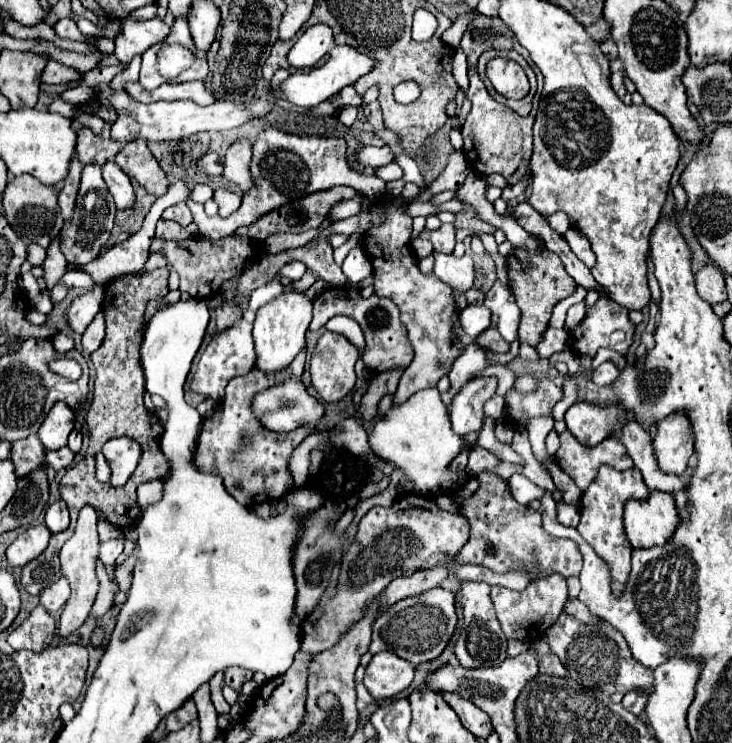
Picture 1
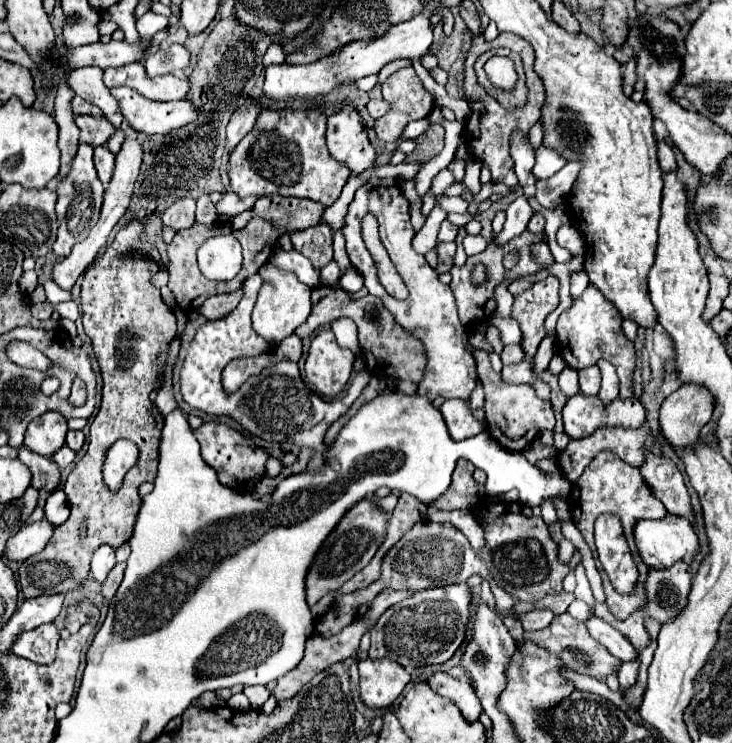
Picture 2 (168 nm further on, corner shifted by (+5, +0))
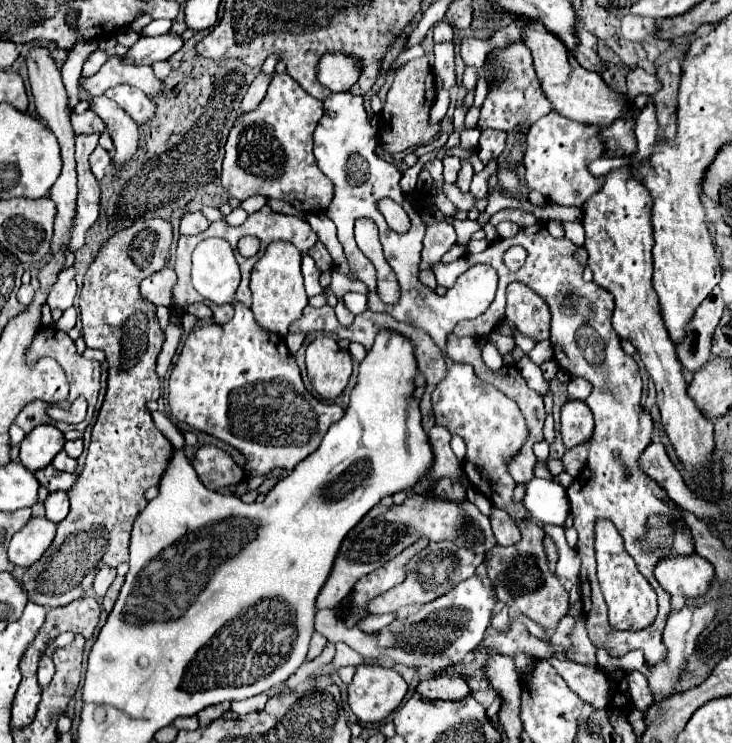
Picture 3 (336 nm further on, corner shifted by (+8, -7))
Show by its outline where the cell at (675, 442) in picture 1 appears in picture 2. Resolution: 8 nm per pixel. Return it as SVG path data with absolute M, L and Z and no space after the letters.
M681 384L661 406L661 432L673 448L699 440L701 428L711 420L715 398L701 384Z

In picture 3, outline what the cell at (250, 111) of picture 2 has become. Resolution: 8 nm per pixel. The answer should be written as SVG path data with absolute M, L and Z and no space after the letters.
M260 73L248 87L248 93L244 95L244 101L240 105L240 113L250 113L252 109L256 109L256 105L264 99L266 95L266 89L268 89L268 81L270 81L270 75L264 75Z

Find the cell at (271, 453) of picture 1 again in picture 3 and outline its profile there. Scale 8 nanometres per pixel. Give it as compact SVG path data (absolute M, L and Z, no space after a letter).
M216 445L198 447L196 457L194 457L194 469L198 477L202 479L202 483L212 491L238 485L246 479L244 469L236 465L230 453L226 453L224 449L218 449Z

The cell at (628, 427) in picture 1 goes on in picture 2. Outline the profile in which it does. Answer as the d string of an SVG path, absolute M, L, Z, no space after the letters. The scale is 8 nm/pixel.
M649 456L641 466L641 474L645 474L645 482L657 494L657 498L665 504L667 512L673 516L681 516L695 524L695 512L691 506L689 492L683 484L683 476L677 470L675 462L667 456Z

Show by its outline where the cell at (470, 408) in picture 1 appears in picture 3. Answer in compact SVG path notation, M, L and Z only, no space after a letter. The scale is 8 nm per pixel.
M434 425L430 429L430 443L432 443L436 461L434 461L430 475L424 477L414 487L414 491L402 505L392 505L388 509L378 509L378 507L370 509L370 513L366 513L366 517L362 517L362 521L346 535L346 541L342 541L342 549L338 549L334 569L330 571L326 585L318 593L316 609L334 609L340 601L344 601L348 597L348 593L352 591L354 583L360 577L382 567L386 561L394 559L398 553L402 553L408 545L412 545L420 537L428 537L430 541L452 539L456 545L468 547L470 551L480 553L480 555L484 555L488 549L492 549L496 545L496 539L490 529L490 521L486 515L482 515L478 511L476 505L472 505L470 501L456 505L456 503L448 503L448 501L440 501L440 499L432 501L432 499L424 497L424 491L440 477L458 477L460 475L458 473L460 463L450 447L450 439L452 439L452 433L444 425Z

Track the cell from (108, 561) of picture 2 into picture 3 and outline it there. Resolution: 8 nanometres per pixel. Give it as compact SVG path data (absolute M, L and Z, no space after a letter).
M104 565L104 567L98 569L98 573L96 573L96 577L94 577L94 583L92 583L92 589L96 591L98 597L104 597L104 593L106 593L108 587L112 585L114 577L116 577L116 569L114 569L114 567Z

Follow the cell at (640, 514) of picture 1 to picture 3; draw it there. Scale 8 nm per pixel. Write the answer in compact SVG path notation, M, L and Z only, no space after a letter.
M676 555L676 557L662 557L654 567L656 581L670 593L670 595L684 595L684 597L698 597L704 595L712 577L714 567L704 557L692 555Z

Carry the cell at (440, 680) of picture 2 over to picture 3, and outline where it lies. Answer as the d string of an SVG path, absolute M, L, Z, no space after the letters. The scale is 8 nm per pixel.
M438 675L430 677L418 683L416 691L424 699L452 699L452 701L462 701L464 697L470 695L468 685L460 677L450 677L450 675Z

